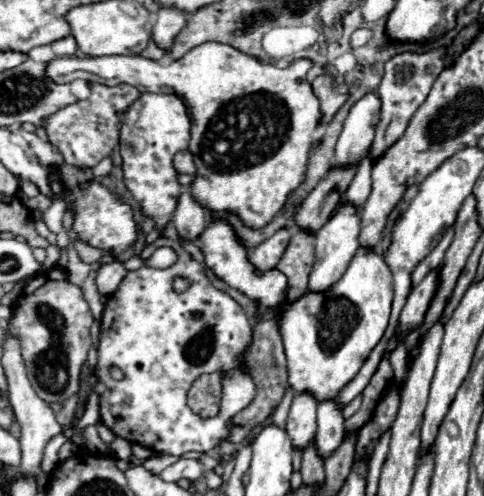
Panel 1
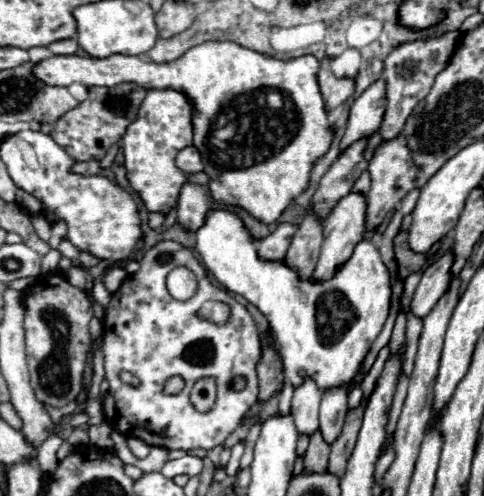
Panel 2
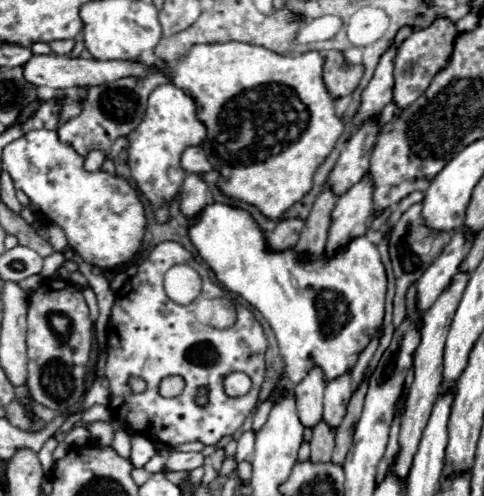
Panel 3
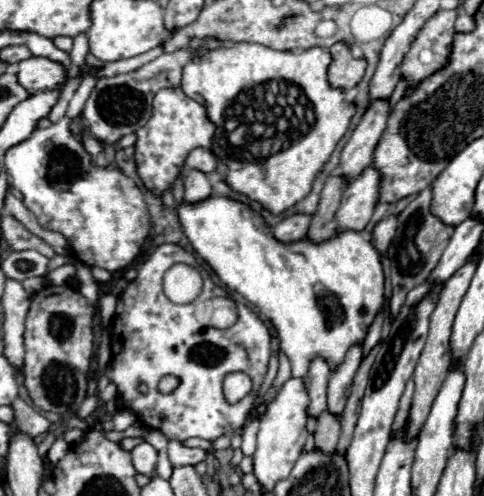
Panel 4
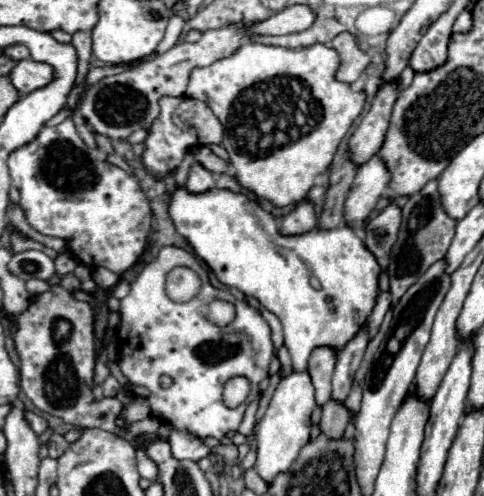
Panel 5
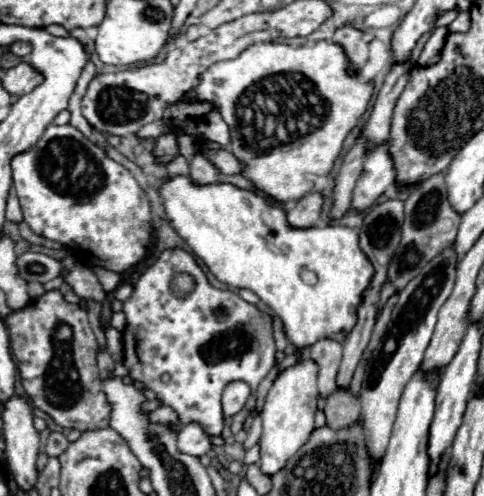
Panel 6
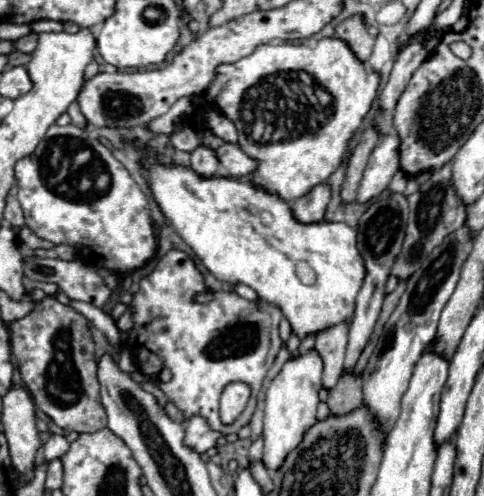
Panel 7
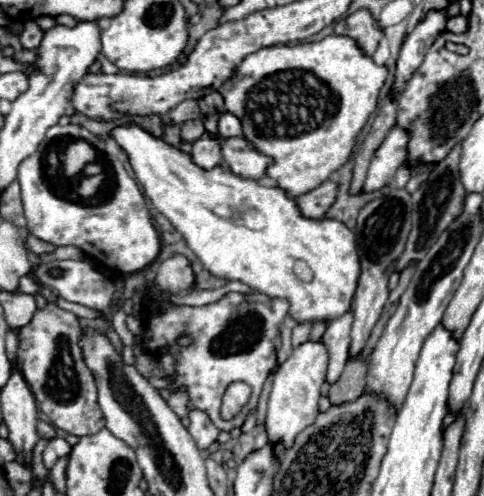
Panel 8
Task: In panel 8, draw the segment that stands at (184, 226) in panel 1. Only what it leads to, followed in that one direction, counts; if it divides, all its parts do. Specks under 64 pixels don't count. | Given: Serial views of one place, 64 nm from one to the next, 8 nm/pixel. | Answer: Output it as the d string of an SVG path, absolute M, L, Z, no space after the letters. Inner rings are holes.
M204 132L192 146L192 158L200 168L214 168L222 164L222 138L212 138L208 132Z

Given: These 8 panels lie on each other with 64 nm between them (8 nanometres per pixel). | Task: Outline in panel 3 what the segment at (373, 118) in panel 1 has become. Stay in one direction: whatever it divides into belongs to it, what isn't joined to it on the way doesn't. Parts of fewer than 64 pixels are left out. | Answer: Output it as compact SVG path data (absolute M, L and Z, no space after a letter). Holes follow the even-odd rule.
M402 26L398 30L398 34L394 36L394 42L392 46L382 54L378 66L376 66L376 72L374 72L374 78L370 80L370 84L366 86L364 94L362 94L362 100L360 100L360 110L356 114L356 128L372 118L374 114L380 114L382 108L392 100L392 88L394 88L394 64L392 60L396 58L396 48L414 32L412 26Z

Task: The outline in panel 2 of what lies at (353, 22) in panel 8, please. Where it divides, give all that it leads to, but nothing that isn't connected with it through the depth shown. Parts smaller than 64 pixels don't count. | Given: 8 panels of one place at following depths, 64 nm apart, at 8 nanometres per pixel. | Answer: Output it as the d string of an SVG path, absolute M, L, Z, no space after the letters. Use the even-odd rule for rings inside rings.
M324 58L322 64L320 64L320 74L318 74L318 84L320 84L320 90L324 94L324 100L326 100L326 108L332 110L336 108L338 104L342 104L344 100L348 100L352 94L354 94L354 78L338 78L332 68L332 58Z

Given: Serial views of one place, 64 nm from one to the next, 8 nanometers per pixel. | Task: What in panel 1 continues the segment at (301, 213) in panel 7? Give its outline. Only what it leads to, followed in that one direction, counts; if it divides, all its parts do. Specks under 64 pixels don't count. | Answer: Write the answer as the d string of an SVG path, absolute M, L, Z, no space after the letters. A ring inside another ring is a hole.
M280 228L280 232L276 232L274 236L264 240L262 244L258 244L254 248L254 252L250 252L250 262L256 266L258 272L274 268L280 262L282 254L288 246L288 240L290 240L290 230Z

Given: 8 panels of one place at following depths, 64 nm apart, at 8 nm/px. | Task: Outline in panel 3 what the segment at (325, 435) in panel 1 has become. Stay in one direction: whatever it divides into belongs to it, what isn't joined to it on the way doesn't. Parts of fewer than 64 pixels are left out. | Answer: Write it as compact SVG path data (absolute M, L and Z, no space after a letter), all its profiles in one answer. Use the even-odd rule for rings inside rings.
M350 370L344 372L344 376L338 376L336 380L330 380L326 384L326 396L324 396L324 420L328 426L336 428L340 420L344 418L346 404L352 396L352 380L350 380Z

